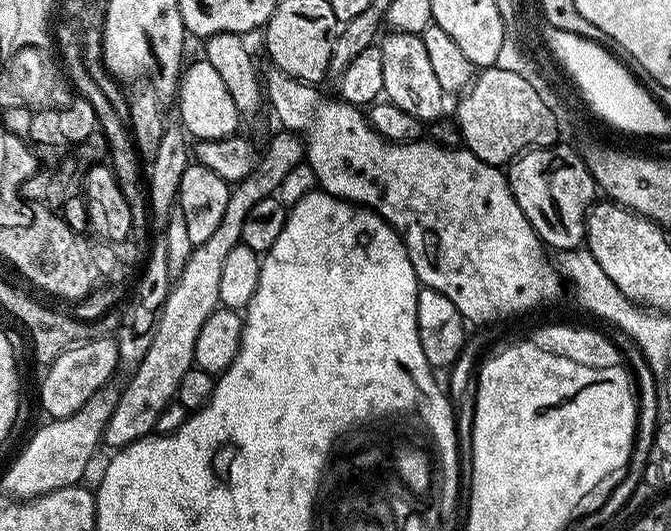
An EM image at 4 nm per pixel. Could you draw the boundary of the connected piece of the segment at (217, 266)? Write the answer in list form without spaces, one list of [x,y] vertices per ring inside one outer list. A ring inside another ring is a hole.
[[[287,130],[277,131],[277,136],[268,144],[268,149],[263,149],[262,155],[257,159],[256,169],[250,173],[244,180],[239,180],[229,191],[228,201],[226,202],[226,214],[222,214],[222,222],[214,230],[211,238],[206,238],[206,242],[195,245],[189,260],[185,262],[185,268],[181,270],[179,276],[175,277],[171,290],[168,291],[166,302],[160,311],[158,318],[158,330],[154,330],[154,343],[151,344],[150,350],[146,350],[146,358],[131,373],[128,385],[123,385],[118,406],[114,406],[114,414],[110,414],[110,422],[106,422],[103,443],[109,444],[109,449],[119,450],[133,444],[135,440],[140,440],[143,436],[149,435],[155,429],[158,422],[158,414],[166,410],[166,406],[173,403],[176,399],[178,382],[182,382],[182,374],[186,370],[194,367],[192,359],[194,358],[194,341],[198,338],[198,330],[202,330],[202,322],[210,318],[210,314],[220,304],[220,295],[218,294],[218,285],[222,282],[222,266],[226,262],[226,254],[234,250],[234,246],[241,244],[242,222],[246,220],[246,214],[250,212],[255,203],[260,202],[267,196],[275,196],[282,186],[282,178],[294,170],[305,159],[306,144],[297,133]]]

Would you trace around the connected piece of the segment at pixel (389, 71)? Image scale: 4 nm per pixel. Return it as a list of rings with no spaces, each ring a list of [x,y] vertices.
[[[389,31],[387,35],[378,44],[382,54],[383,95],[391,103],[406,110],[406,114],[414,114],[414,118],[421,122],[438,119],[444,112],[446,94],[442,86],[438,86],[438,77],[434,74],[429,56],[426,55],[423,35],[394,31]]]

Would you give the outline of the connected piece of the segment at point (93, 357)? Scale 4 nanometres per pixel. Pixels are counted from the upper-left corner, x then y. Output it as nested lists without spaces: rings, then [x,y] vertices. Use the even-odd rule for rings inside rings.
[[[115,339],[95,340],[77,346],[74,350],[66,350],[54,362],[47,365],[44,381],[40,384],[40,404],[44,407],[45,417],[66,418],[79,410],[104,384],[113,379],[118,372],[118,346]]]

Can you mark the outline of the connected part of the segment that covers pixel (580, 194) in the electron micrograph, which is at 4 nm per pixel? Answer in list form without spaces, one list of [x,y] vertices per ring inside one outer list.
[[[557,142],[551,148],[529,148],[507,165],[508,185],[530,222],[549,249],[579,248],[585,243],[588,210],[598,196],[596,179],[585,157],[579,156],[567,143]]]

